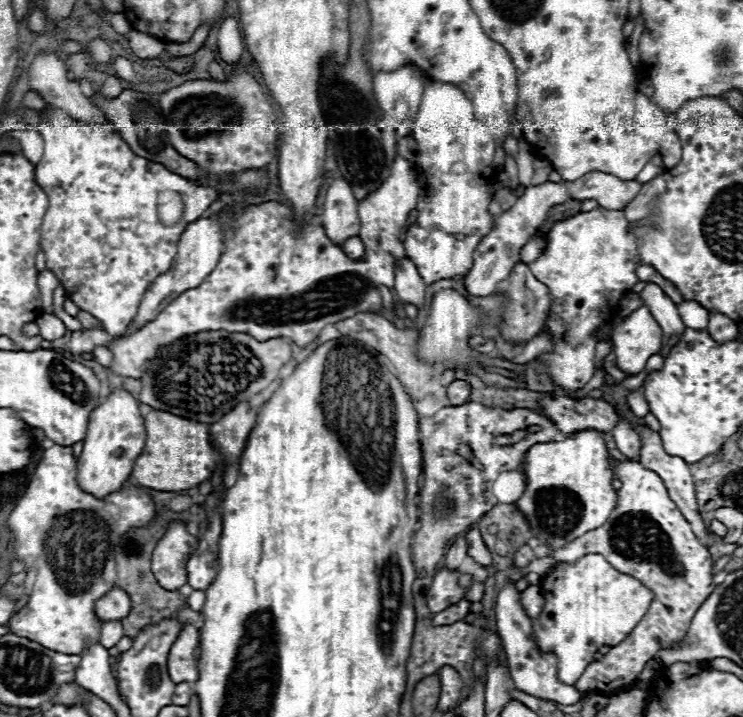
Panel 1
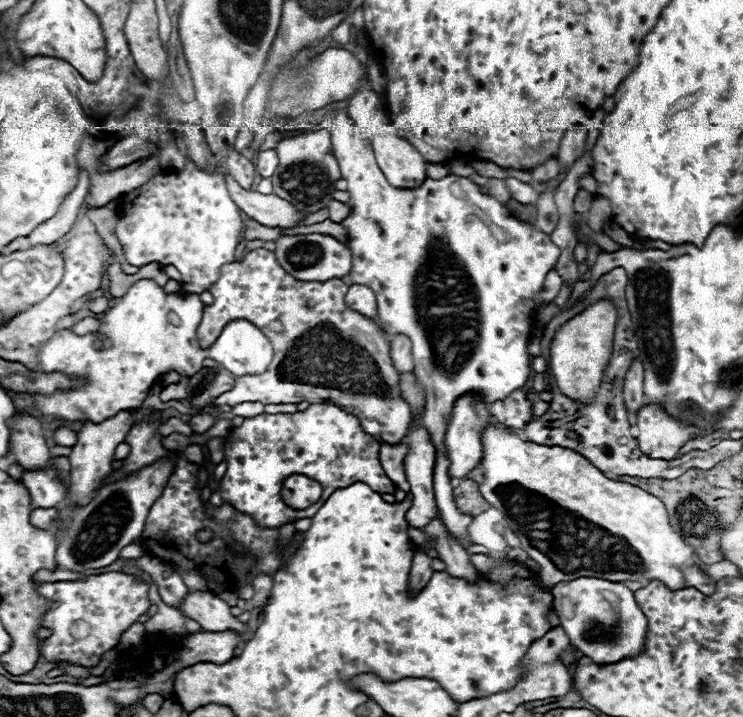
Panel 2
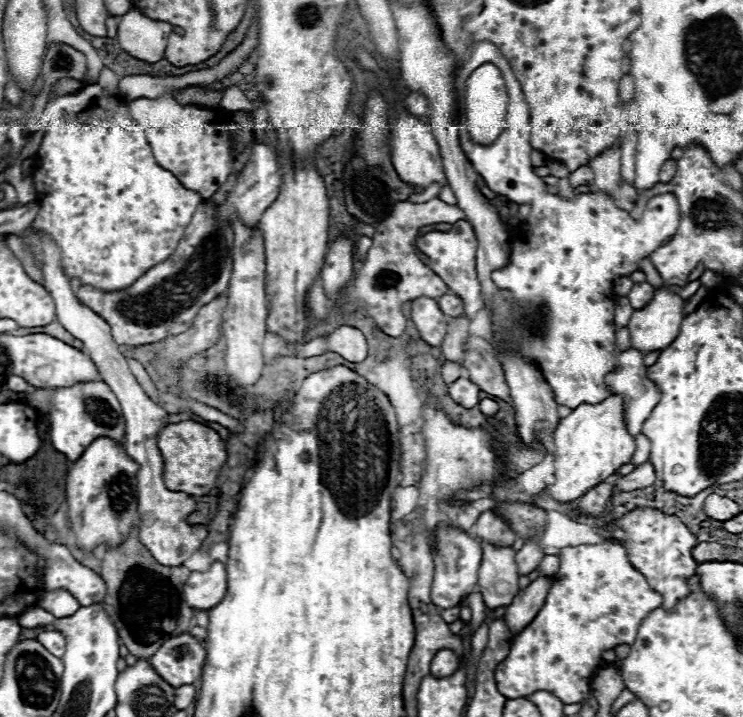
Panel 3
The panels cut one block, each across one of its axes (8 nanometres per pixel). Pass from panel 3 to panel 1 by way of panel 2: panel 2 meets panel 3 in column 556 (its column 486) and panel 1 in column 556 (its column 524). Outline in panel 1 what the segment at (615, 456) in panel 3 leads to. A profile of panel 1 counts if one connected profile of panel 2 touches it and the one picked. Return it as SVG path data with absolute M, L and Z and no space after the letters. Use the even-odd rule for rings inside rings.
M584 430L568 436L560 442L546 442L546 444L534 444L524 460L522 460L522 472L526 476L526 490L516 502L516 508L522 512L522 516L528 520L532 532L536 532L536 540L550 548L550 552L556 552L564 548L568 542L580 538L584 532L598 528L608 520L612 510L616 508L618 494L612 486L614 472L610 470L608 462L608 450L606 442L602 440L600 432L596 430Z

